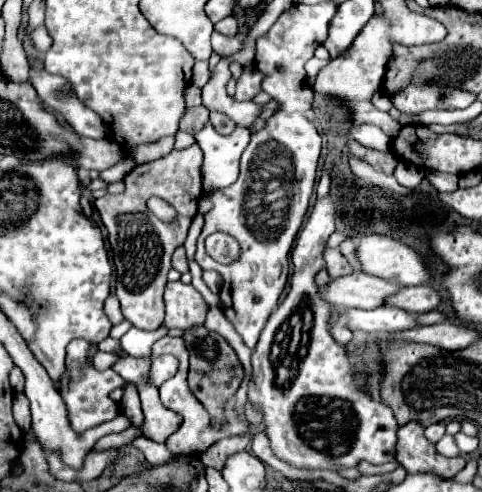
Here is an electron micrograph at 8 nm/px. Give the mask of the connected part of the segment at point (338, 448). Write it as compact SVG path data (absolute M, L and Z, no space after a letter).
M331 194L319 198L291 250L291 290L271 314L253 350L249 402L261 406L271 450L299 468L353 468L357 462L395 460L397 420L389 406L369 398L353 384L347 352L329 334L331 306L319 298L313 276L323 268L327 238L335 232L337 204Z

